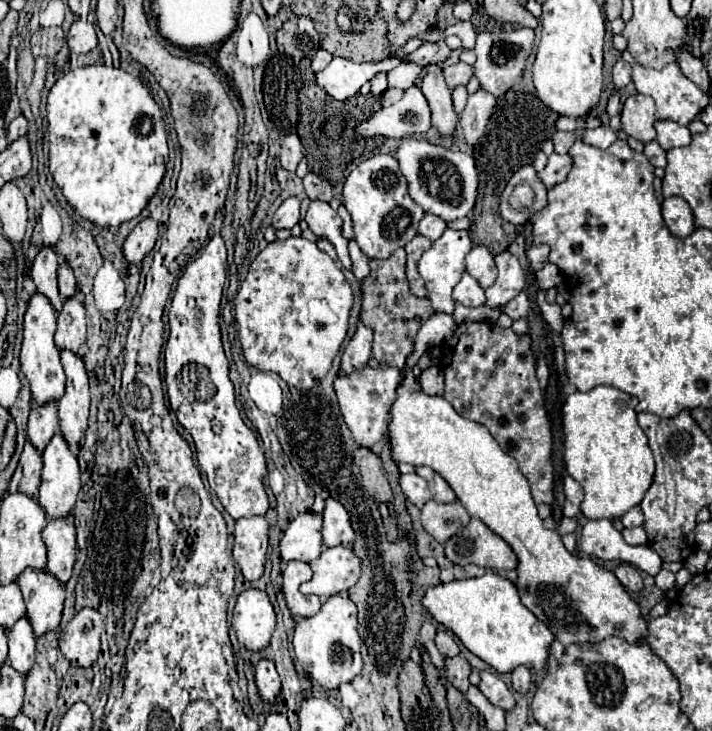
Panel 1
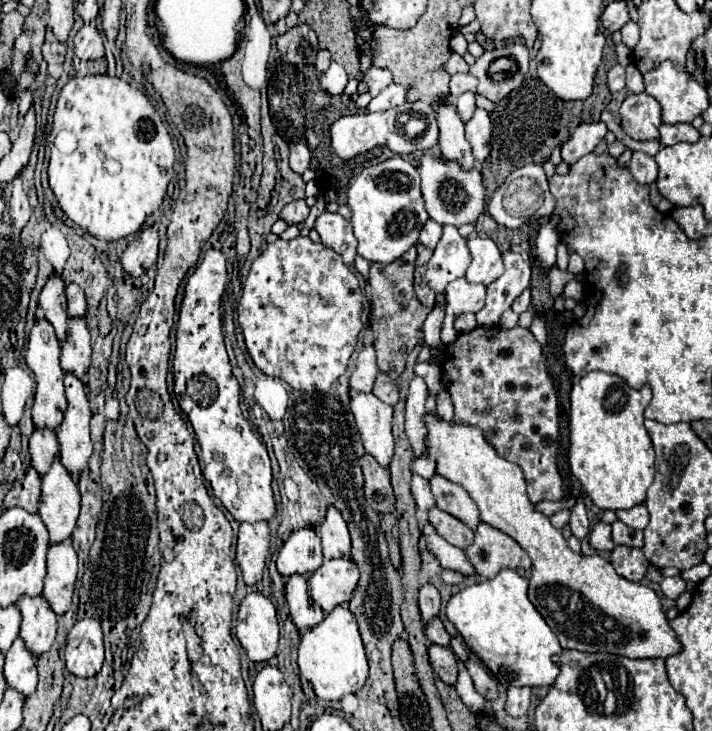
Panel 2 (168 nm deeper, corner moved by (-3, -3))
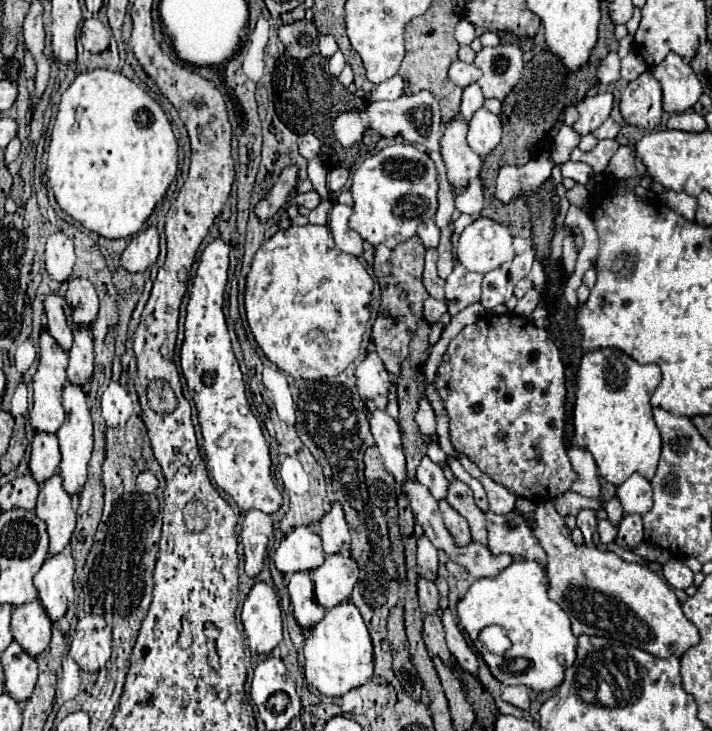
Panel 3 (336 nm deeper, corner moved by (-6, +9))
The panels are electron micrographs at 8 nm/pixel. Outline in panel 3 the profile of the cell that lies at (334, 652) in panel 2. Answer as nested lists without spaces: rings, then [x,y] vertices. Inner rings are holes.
[[[341,602],[327,610],[325,618],[315,624],[305,640],[305,678],[325,696],[343,696],[365,684],[373,676],[373,646],[367,626],[353,602]]]

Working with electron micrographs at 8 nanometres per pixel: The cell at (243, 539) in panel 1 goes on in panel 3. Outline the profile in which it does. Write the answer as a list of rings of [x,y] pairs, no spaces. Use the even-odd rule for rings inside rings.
[[[249,510],[243,528],[241,528],[240,542],[245,550],[245,572],[247,576],[257,576],[265,562],[267,542],[273,536],[273,520],[269,514],[259,510]]]

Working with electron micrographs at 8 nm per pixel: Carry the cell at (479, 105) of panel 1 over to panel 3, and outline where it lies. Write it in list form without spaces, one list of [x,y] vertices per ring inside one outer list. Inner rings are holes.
[[[479,108],[469,120],[469,146],[479,154],[487,156],[501,140],[501,120],[487,108]]]

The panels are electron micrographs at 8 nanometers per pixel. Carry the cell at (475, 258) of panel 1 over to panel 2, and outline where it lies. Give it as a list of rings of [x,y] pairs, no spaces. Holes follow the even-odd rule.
[[[472,236],[472,238],[468,238],[468,250],[472,256],[472,262],[464,276],[468,282],[480,282],[480,284],[488,286],[498,276],[502,276],[502,272],[504,272],[502,254],[500,254],[498,246],[494,244],[494,240]]]

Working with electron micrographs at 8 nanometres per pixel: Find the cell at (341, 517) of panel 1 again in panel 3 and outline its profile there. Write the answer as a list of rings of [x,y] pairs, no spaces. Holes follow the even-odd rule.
[[[339,502],[331,506],[331,510],[319,522],[319,536],[323,540],[325,554],[347,554],[351,544],[351,534],[343,516],[343,508]]]

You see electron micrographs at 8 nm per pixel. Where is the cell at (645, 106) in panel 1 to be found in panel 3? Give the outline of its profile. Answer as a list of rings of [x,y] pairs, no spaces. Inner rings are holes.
[[[651,72],[641,74],[621,92],[621,114],[627,124],[637,128],[655,130],[659,126],[663,116],[661,84]]]

